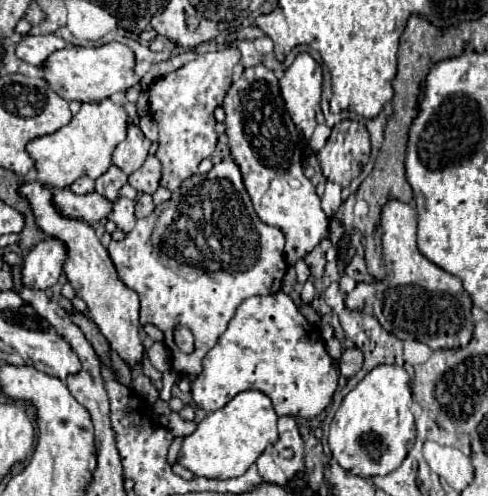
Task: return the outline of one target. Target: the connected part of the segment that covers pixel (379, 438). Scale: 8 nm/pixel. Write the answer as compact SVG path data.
M376 366L370 370L354 390L350 390L340 404L330 426L328 444L332 458L348 472L372 478L394 472L408 456L416 440L414 416L410 412L412 390L410 376L402 366Z

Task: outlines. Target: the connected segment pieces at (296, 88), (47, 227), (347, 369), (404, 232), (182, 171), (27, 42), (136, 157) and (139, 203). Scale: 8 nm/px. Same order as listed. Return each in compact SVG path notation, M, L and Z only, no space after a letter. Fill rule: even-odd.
M300 52L292 66L280 78L280 92L292 122L310 140L317 126L316 112L320 108L322 68L308 52Z
M24 182L20 186L20 194L24 198L28 198L36 222L42 228L42 232L46 236L54 236L60 238L66 248L68 248L68 258L64 264L64 274L68 276L68 282L72 284L74 292L78 298L82 298L88 306L86 316L98 326L100 334L108 340L110 348L130 366L134 368L136 364L142 362L144 356L144 346L142 346L142 336L140 336L140 320L138 320L138 312L140 312L140 300L138 294L134 290L130 290L116 274L114 264L110 262L110 256L106 252L106 248L100 244L100 240L96 238L94 230L90 228L90 224L86 222L78 222L78 220L70 220L70 218L62 218L52 202L50 202L50 188L38 182Z
M348 348L342 352L342 356L338 358L338 368L340 368L340 374L350 378L354 376L360 368L362 368L362 362L364 362L364 354L358 350L358 348Z
M388 200L380 214L382 248L386 278L372 284L358 284L348 296L348 308L370 308L382 328L400 340L418 340L432 350L464 346L472 336L472 300L462 282L426 260L416 248L416 210L414 206Z
M234 46L216 52L206 52L194 62L166 74L150 86L150 116L158 124L156 158L162 162L164 188L174 192L184 180L198 174L198 164L204 158L212 156L218 140L214 110L222 106L222 100L232 84L234 66L238 62L240 52Z
M54 34L48 36L24 36L16 48L16 56L28 64L34 64L38 68L44 68L46 58L56 52L66 48L68 44Z
M130 124L126 140L120 142L114 150L112 164L116 164L124 174L130 176L132 172L136 172L144 164L144 160L148 158L150 146L151 141L144 138L140 128Z
M140 194L138 200L136 200L136 216L144 218L144 216L150 216L152 212L154 212L152 196L150 194Z

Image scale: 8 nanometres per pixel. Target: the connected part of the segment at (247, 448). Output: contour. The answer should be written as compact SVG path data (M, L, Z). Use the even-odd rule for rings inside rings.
M246 390L236 394L224 408L208 414L196 430L184 438L178 462L194 472L194 476L206 476L206 478L238 478L242 476L256 458L278 440L278 428L276 428L276 412L272 408L272 402L266 394L256 390Z

